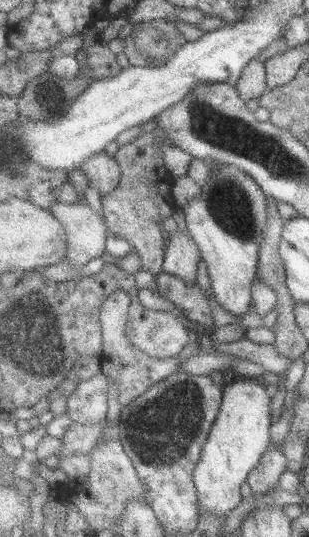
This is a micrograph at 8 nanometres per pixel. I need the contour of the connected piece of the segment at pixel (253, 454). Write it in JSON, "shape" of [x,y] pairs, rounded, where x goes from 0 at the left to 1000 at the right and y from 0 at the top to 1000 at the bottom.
{"shape":[[[780,706],[764,713],[728,717],[728,739],[715,769],[709,771],[706,784],[689,793],[628,890],[650,931],[647,944],[673,953],[657,963],[686,957],[702,963],[725,963],[728,970],[738,952],[748,953],[757,948],[764,950],[767,944],[803,940],[786,922],[780,922],[780,907],[793,899],[806,899],[812,883],[848,866],[851,853],[861,851],[864,838],[877,836],[877,827],[883,825],[877,795],[883,795],[890,780],[877,771],[877,747],[883,743],[871,736],[871,728],[864,728],[864,715],[848,708]]]}

